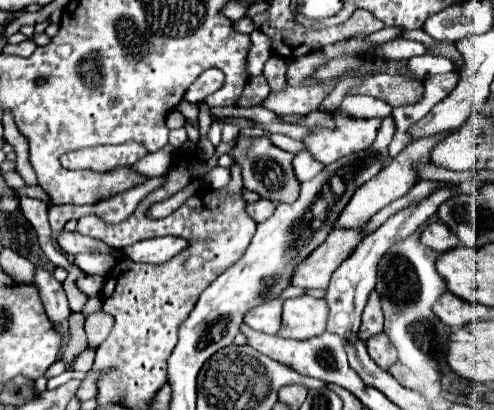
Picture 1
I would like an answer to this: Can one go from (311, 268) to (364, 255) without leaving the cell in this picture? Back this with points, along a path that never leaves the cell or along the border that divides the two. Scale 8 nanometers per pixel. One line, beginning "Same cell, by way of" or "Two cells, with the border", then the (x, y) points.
Two cells, with the border (326, 289), (329, 287), (332, 275), (337, 271), (337, 268), (340, 268), (341, 264), (348, 260), (349, 256), (353, 255), (355, 248), (366, 236)

